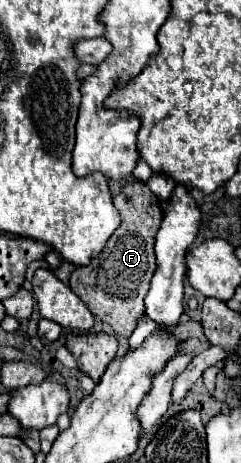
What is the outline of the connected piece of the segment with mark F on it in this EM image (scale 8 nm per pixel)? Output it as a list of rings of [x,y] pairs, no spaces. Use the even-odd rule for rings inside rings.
[[[143,182],[125,184],[113,202],[121,216],[119,228],[91,264],[81,266],[71,274],[69,286],[87,304],[95,318],[99,318],[103,324],[109,324],[115,334],[129,338],[137,328],[139,318],[145,314],[143,298],[149,290],[151,276],[157,270],[153,244],[163,212],[159,208],[159,198]]]

